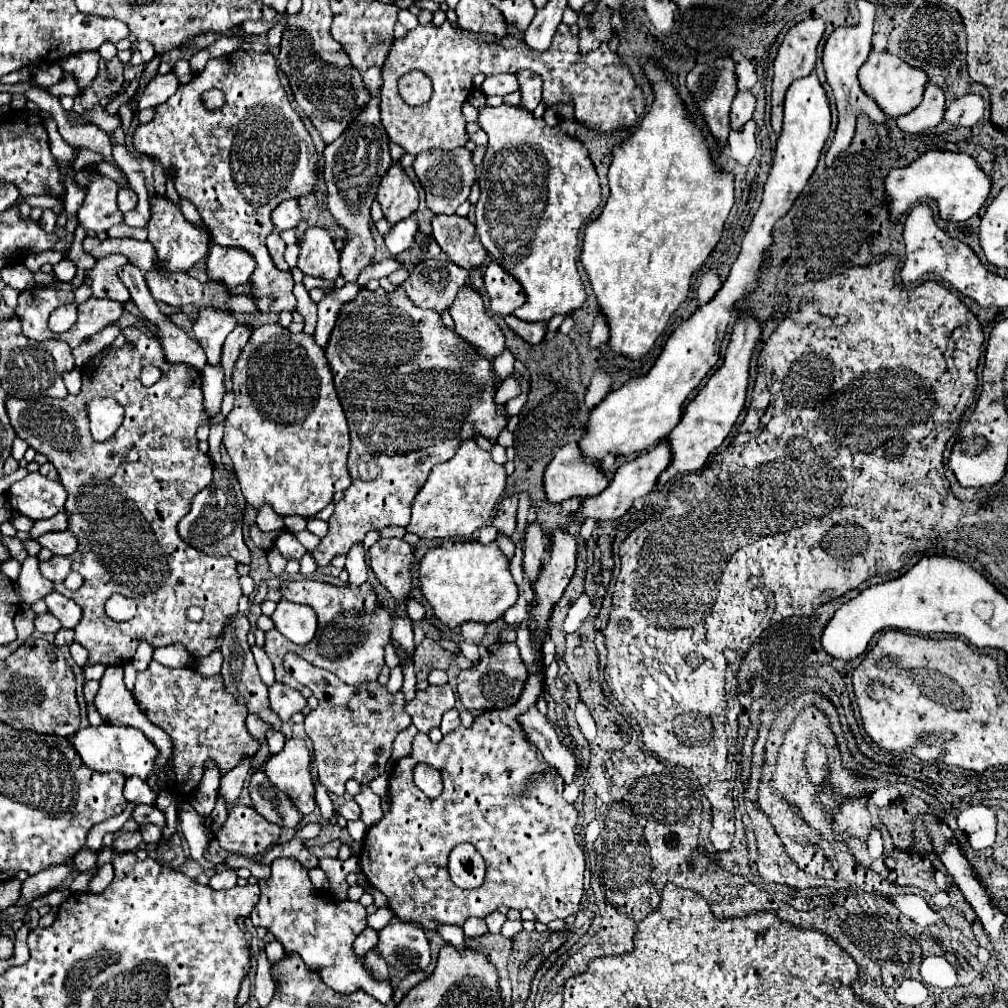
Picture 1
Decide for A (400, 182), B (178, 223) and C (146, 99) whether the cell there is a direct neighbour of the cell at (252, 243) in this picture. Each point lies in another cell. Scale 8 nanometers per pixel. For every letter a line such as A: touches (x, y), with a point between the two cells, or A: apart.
A: apart
B: touches (208, 229)
C: touches (169, 97)

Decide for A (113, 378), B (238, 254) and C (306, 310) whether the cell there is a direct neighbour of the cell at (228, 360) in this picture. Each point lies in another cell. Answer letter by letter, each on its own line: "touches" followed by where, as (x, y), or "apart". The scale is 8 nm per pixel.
A: apart
B: apart
C: apart

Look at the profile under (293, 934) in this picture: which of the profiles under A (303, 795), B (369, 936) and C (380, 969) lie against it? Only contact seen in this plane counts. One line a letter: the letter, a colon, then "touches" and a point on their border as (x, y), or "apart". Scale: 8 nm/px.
A: apart
B: touches (353, 945)
C: touches (371, 974)

